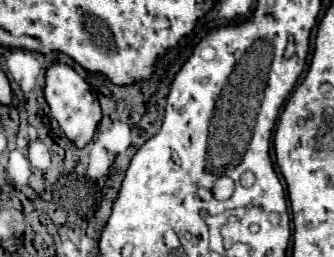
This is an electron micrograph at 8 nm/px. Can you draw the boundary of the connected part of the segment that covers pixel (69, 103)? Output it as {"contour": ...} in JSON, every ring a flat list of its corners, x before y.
{"contour":[[52,64,46,70,44,94,46,94,46,102,50,106,54,120,60,124,60,130,68,136,68,140,72,140,72,144,76,148,84,148,92,140,92,136,96,134,98,124,102,120,102,108,100,108,96,94,92,92,92,88,70,66]]}

